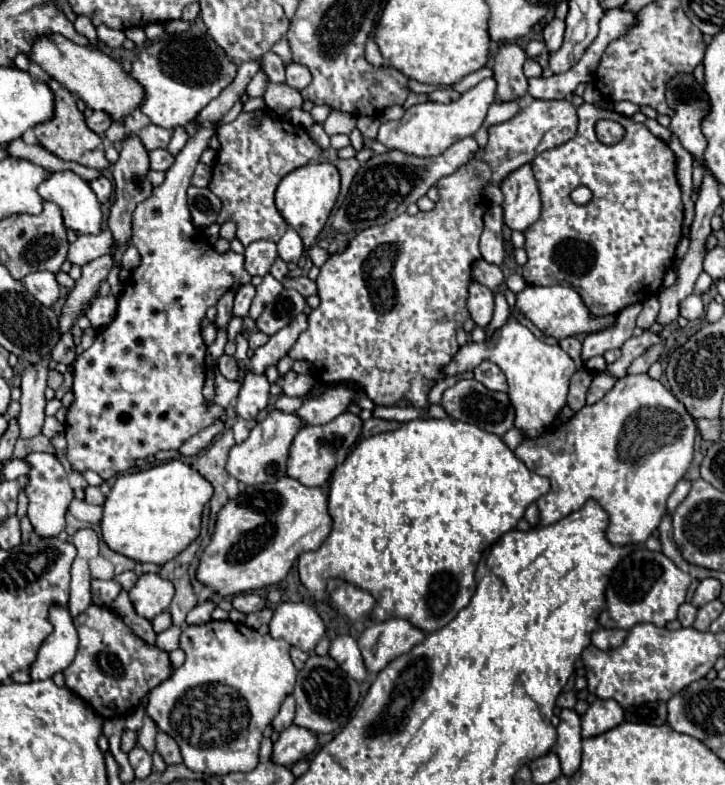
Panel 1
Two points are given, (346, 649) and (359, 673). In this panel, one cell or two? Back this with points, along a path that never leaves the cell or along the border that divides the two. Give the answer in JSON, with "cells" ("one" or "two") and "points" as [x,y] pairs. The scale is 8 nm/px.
{"cells":"one","points":[[352,660]]}

